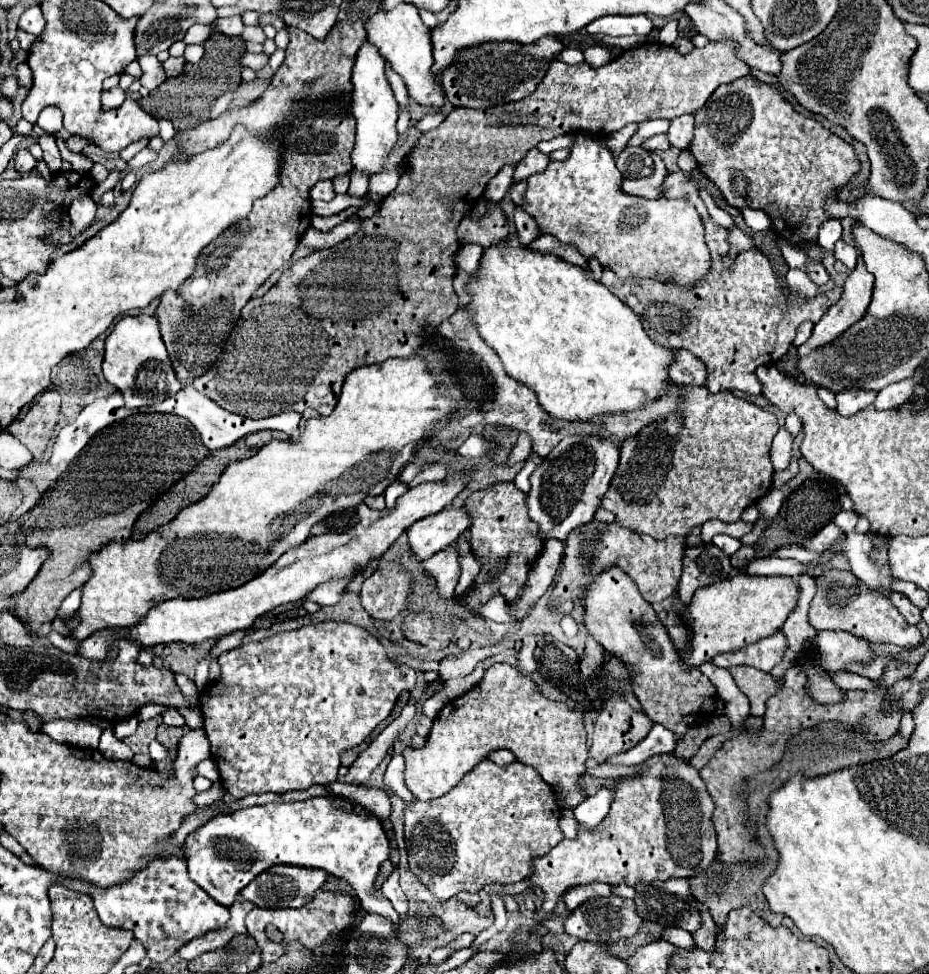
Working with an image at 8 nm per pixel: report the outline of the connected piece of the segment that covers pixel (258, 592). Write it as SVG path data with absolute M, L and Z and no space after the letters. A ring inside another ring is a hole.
M456 472L450 478L444 478L440 482L424 482L418 484L416 488L410 488L404 496L396 500L392 508L384 510L372 510L363 502L357 506L357 514L360 517L358 526L352 528L352 536L342 532L330 532L322 536L310 536L306 542L300 546L288 550L282 554L268 570L264 570L260 576L254 580L246 582L244 586L226 590L226 592L216 592L204 598L172 598L166 600L158 606L154 606L146 620L142 624L120 630L98 630L94 636L84 640L80 644L78 654L92 658L92 660L104 660L106 658L106 644L114 640L114 636L126 636L132 640L138 640L142 646L156 646L156 644L166 644L166 642L186 642L186 644L196 644L208 638L218 638L236 630L246 630L252 628L254 620L270 612L278 606L290 604L290 602L300 602L304 596L308 596L316 586L330 582L330 580L350 580L356 574L360 574L372 560L378 560L390 544L414 522L422 520L424 516L440 512L444 506L448 506L454 496L468 484L468 474L470 472Z

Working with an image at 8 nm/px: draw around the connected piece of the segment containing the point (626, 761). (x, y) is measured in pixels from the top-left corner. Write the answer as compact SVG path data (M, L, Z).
M654 724L652 730L648 732L648 736L644 740L640 740L636 746L632 746L626 752L614 754L606 760L606 764L618 768L618 766L638 766L644 764L648 758L656 756L656 754L666 754L672 752L676 748L676 740L678 736L670 730L666 730L660 724Z

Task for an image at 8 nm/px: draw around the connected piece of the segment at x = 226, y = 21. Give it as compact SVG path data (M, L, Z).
M230 16L230 18L220 18L214 22L216 30L224 30L226 34L234 34L238 36L242 32L242 20L240 16Z

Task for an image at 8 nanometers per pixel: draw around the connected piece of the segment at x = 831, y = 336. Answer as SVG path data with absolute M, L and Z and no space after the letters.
M860 260L860 262L856 264L856 268L850 272L848 280L844 282L844 294L842 294L842 298L840 298L834 306L830 306L830 310L828 310L828 312L822 316L822 320L814 326L812 336L808 338L808 342L804 342L802 348L798 348L798 360L810 356L812 352L816 352L816 350L820 350L820 348L824 348L826 344L832 344L832 342L834 342L836 338L840 338L850 326L854 326L856 322L860 322L860 320L864 318L864 314L866 314L866 310L868 310L868 306L870 306L870 300L872 300L872 284L874 284L874 276L866 270L864 260Z

